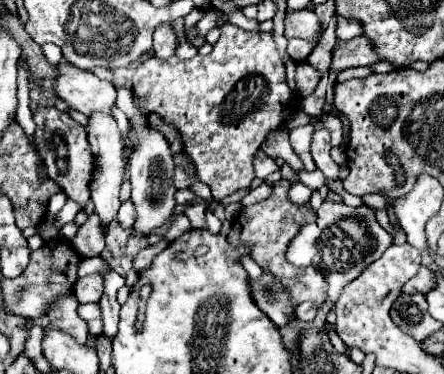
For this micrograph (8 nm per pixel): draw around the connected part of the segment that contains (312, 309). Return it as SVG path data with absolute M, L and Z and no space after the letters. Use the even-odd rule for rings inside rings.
M301 303L295 309L295 315L297 315L299 321L313 321L315 319L315 313L317 313L317 307L313 303Z

